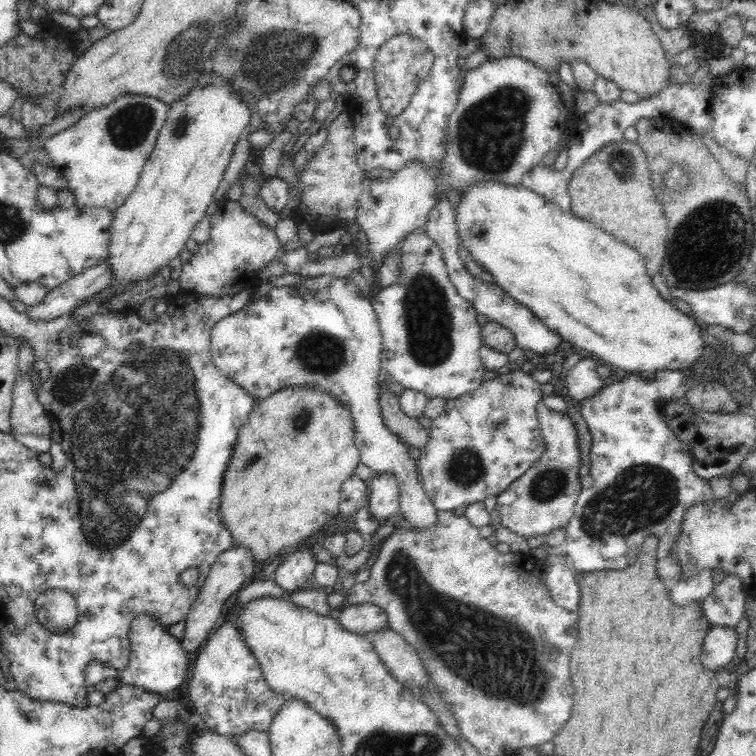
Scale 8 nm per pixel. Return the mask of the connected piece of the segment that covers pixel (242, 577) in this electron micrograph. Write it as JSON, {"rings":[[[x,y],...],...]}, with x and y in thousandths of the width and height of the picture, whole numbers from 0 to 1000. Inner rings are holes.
{"rings":[[[307,721],[299,730],[287,735],[286,743],[279,749],[270,769],[269,779],[265,780],[262,791],[246,815],[243,841],[238,844],[238,851],[246,864],[265,860],[267,849],[274,847],[303,806],[303,795],[340,762],[336,757],[339,742],[333,734],[328,725]]]}

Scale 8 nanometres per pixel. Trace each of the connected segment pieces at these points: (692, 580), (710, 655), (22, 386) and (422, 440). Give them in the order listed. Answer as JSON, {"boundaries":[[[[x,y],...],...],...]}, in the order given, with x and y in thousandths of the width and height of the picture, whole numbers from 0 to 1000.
{"boundaries":[[[[930,751],[909,766],[901,765],[884,780],[889,798],[894,800],[913,799],[914,796],[929,795],[943,779],[948,763],[943,753]]],[[[942,827],[937,839],[931,841],[926,868],[929,880],[944,889],[947,884],[963,884],[967,874],[975,874],[972,866],[975,841],[971,831]]],[[[30,450],[24,454],[24,487],[22,496],[16,515],[17,537],[13,548],[13,561],[16,562],[15,575],[21,583],[29,586],[37,595],[53,599],[63,599],[67,593],[67,560],[56,534],[49,529],[48,520],[42,515],[42,503],[37,499],[40,484],[45,481],[45,467],[40,456]]],[[[513,504],[503,508],[503,546],[508,553],[508,562],[533,585],[558,595],[565,589],[567,569],[561,567],[553,556],[534,548],[528,534],[528,522],[522,522],[513,513]]]]}

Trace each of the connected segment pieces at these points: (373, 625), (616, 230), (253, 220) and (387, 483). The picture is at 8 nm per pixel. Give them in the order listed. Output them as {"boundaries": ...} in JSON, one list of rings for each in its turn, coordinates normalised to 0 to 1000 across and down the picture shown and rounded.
{"boundaries":[[[[492,798],[463,800],[451,807],[450,825],[467,837],[488,841],[512,831],[513,813],[508,806]]],[[[839,187],[800,190],[755,233],[755,282],[808,310],[849,337],[860,366],[873,360],[881,331],[881,287],[862,247],[854,205]]],[[[298,265],[290,269],[287,279],[279,286],[278,315],[263,323],[249,347],[241,348],[237,378],[242,386],[255,386],[271,392],[310,392],[325,382],[337,382],[345,374],[341,358],[354,352],[372,335],[369,315],[362,303],[347,296],[336,284],[327,283],[316,266]]],[[[499,627],[489,638],[487,679],[497,689],[508,692],[528,677],[528,646],[520,627]]]]}

